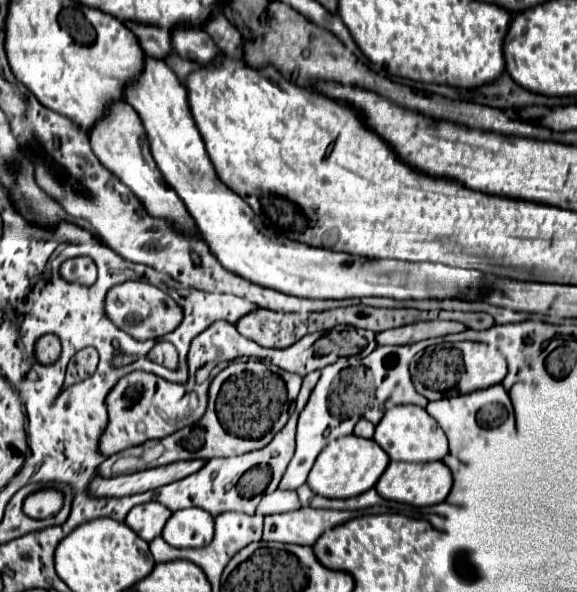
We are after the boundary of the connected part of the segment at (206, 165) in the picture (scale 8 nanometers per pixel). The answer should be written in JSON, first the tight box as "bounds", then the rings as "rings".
{"bounds":[124,57,486,301],"rings":[[[146,57],[144,73],[130,83],[130,87],[126,87],[124,99],[138,111],[146,127],[150,151],[162,171],[162,177],[170,183],[170,187],[174,187],[186,209],[190,209],[206,245],[228,271],[234,271],[236,275],[242,275],[262,287],[308,299],[348,299],[372,295],[398,300],[458,297],[478,301],[478,295],[486,291],[486,285],[482,285],[482,273],[478,271],[464,271],[433,263],[370,261],[358,255],[298,243],[288,239],[276,227],[266,227],[264,219],[258,217],[250,205],[216,175],[202,135],[190,113],[186,87],[164,61]]]}

